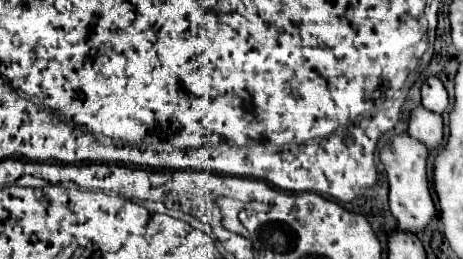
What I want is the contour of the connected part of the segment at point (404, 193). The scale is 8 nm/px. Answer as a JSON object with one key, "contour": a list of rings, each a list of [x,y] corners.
{"contour":[[[396,134],[384,148],[380,150],[380,160],[386,170],[386,178],[390,184],[390,210],[398,220],[398,226],[402,230],[410,230],[412,234],[418,234],[428,226],[432,216],[436,214],[432,196],[430,196],[430,186],[428,186],[428,176],[426,176],[426,158],[428,158],[428,148],[420,142],[410,138],[408,134]]]}

